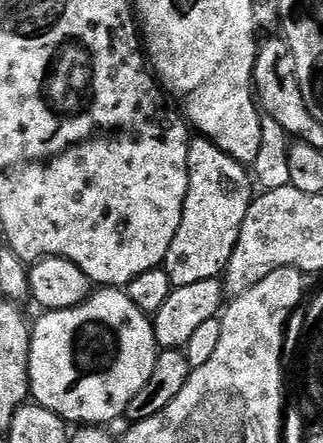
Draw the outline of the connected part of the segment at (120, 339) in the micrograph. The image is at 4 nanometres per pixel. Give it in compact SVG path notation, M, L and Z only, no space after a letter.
M99 287L91 291L90 297L80 306L69 308L68 310L56 310L55 312L43 311L42 317L33 321L30 329L30 353L28 354L28 378L30 379L30 395L33 403L44 406L52 410L62 420L69 422L74 426L110 426L113 420L122 420L128 410L128 402L140 394L140 389L152 378L152 370L156 366L156 358L159 354L158 343L154 337L154 326L151 317L144 315L132 302L126 297L125 291L121 288Z

